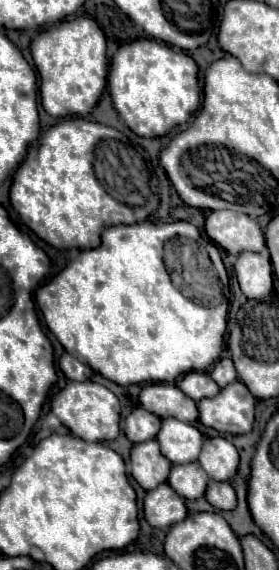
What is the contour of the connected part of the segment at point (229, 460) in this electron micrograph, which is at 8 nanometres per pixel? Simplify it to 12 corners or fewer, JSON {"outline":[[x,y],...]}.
{"outline":[[218,435],[204,441],[198,463],[214,481],[238,469],[238,451]]}

